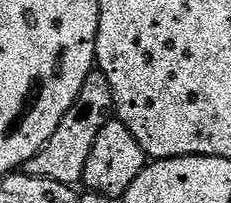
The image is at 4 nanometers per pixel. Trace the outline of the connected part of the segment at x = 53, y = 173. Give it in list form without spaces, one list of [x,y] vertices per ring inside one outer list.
[[[98,69],[91,71],[89,77],[85,77],[85,85],[81,85],[81,93],[77,93],[77,101],[73,101],[73,105],[69,105],[69,113],[61,117],[61,125],[57,125],[53,137],[49,137],[39,153],[21,168],[22,174],[68,185],[82,184],[89,149],[93,149],[97,133],[101,133],[101,129],[105,129],[107,122],[113,118],[114,110],[113,89],[109,89],[109,81]]]

